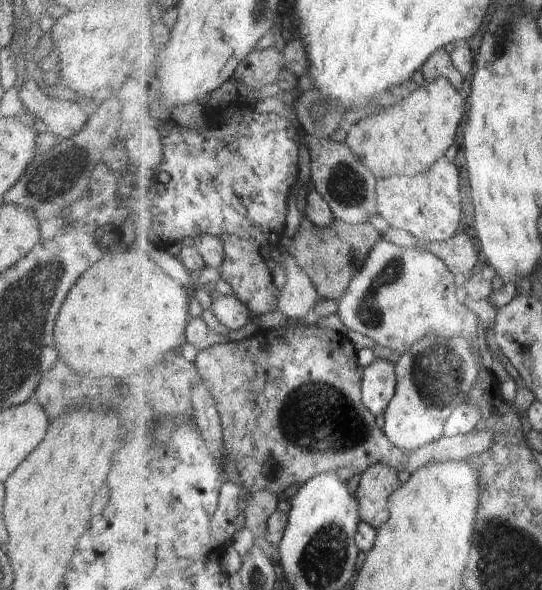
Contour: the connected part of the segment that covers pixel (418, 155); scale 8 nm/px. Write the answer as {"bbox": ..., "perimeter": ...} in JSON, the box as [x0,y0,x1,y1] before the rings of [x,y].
{"bbox":[347,78,469,178],"perimeter":[[[439,78],[379,116],[371,116],[348,129],[347,142],[377,178],[412,177],[427,172],[457,142],[469,102],[447,78]]]}

